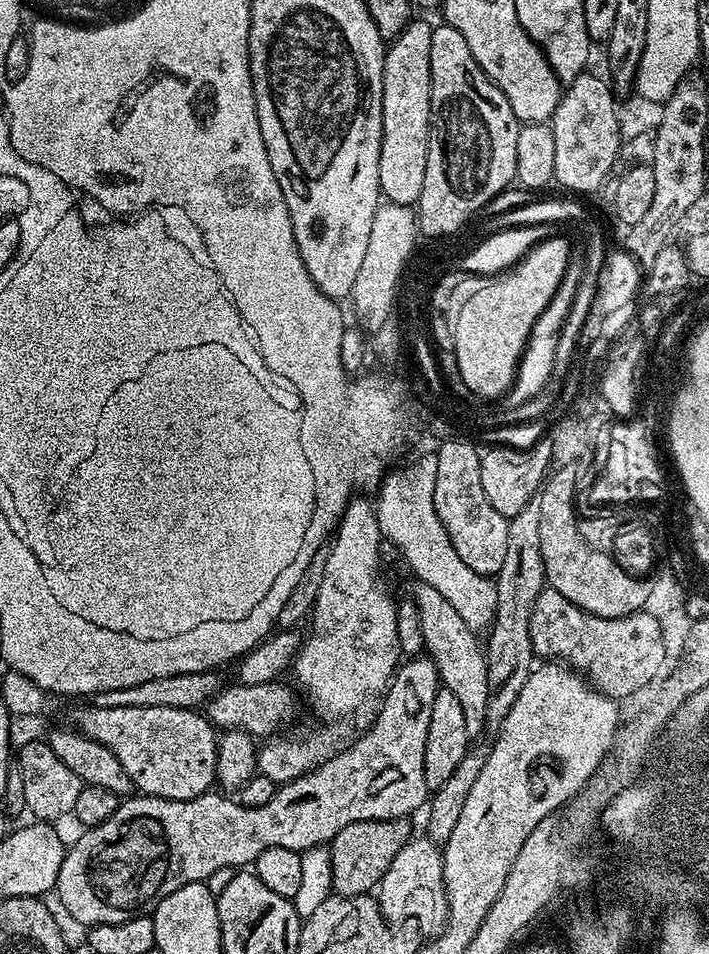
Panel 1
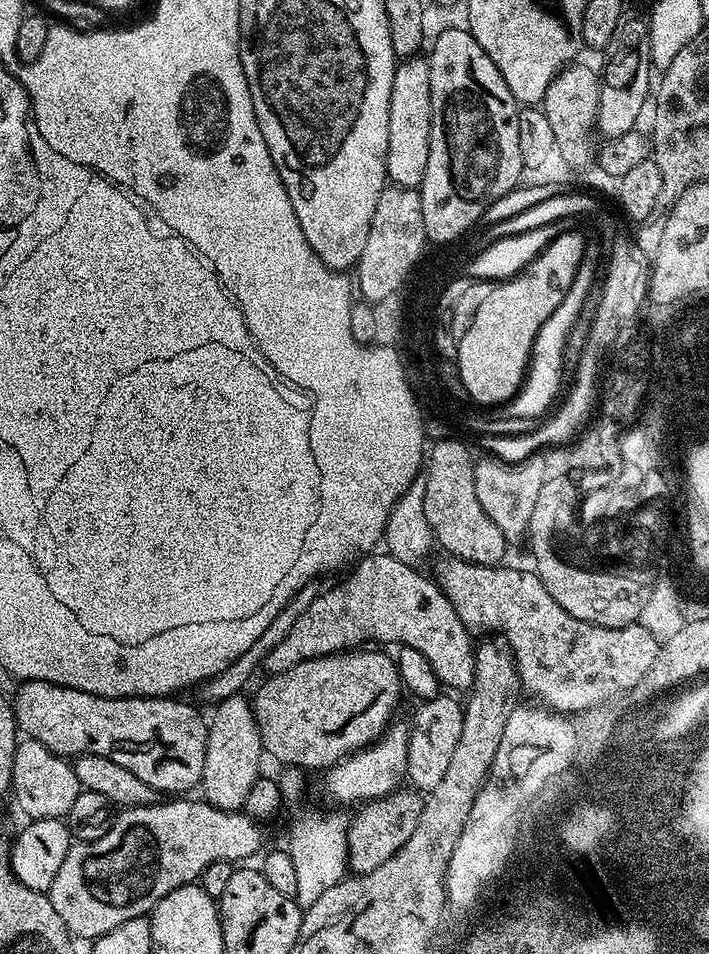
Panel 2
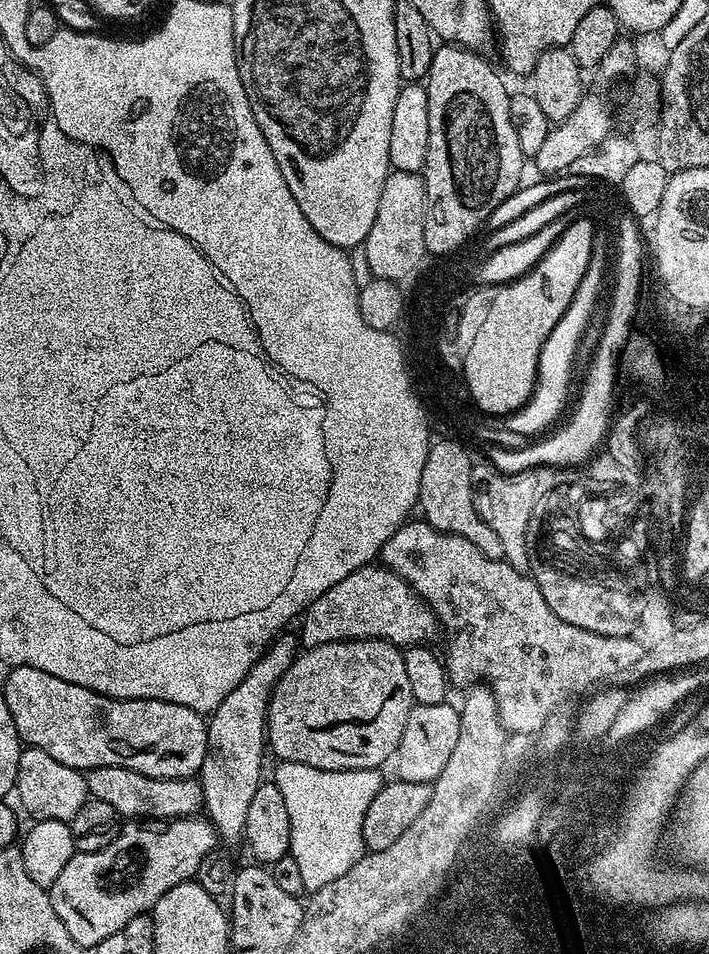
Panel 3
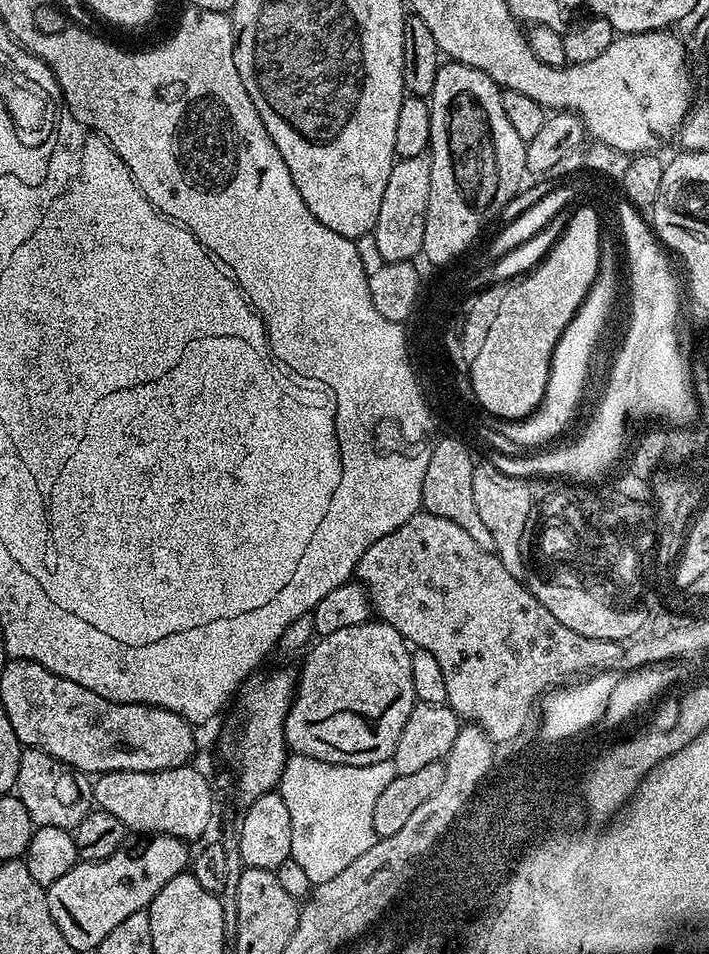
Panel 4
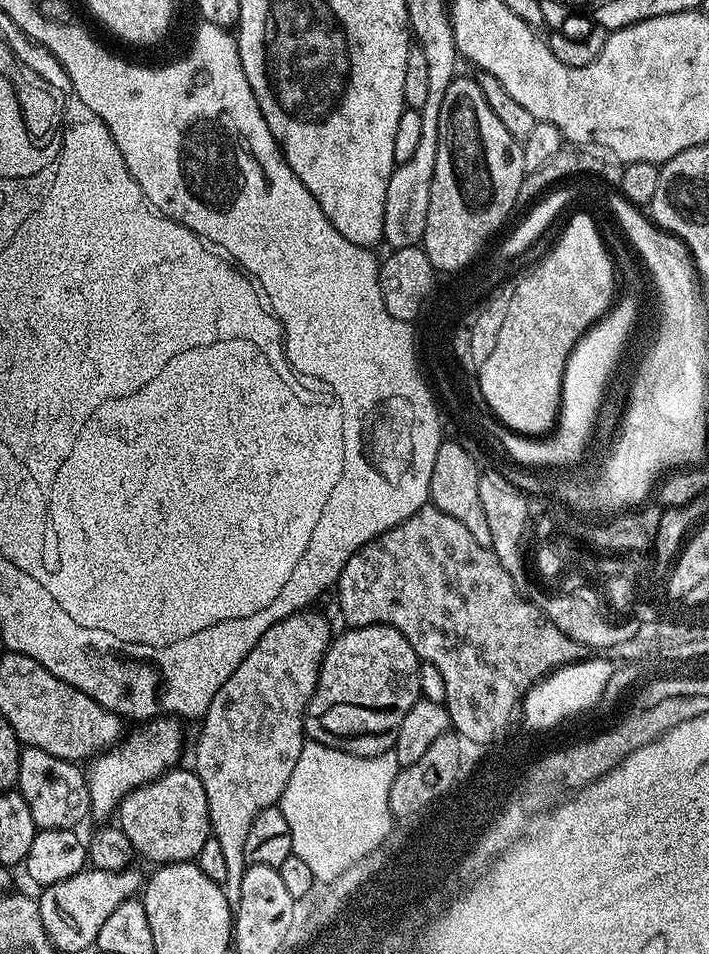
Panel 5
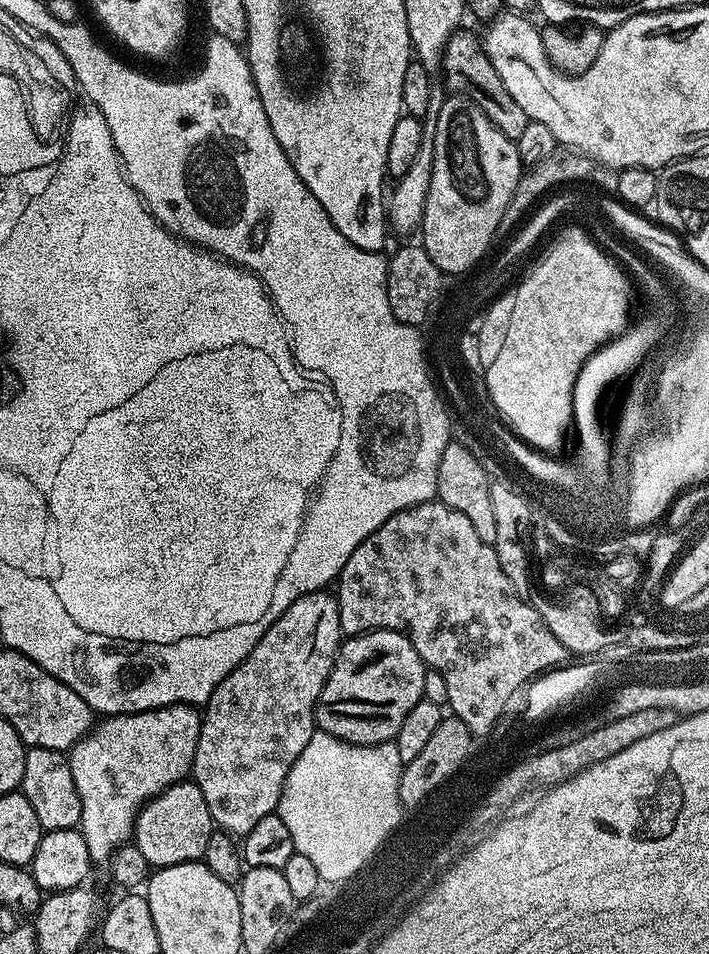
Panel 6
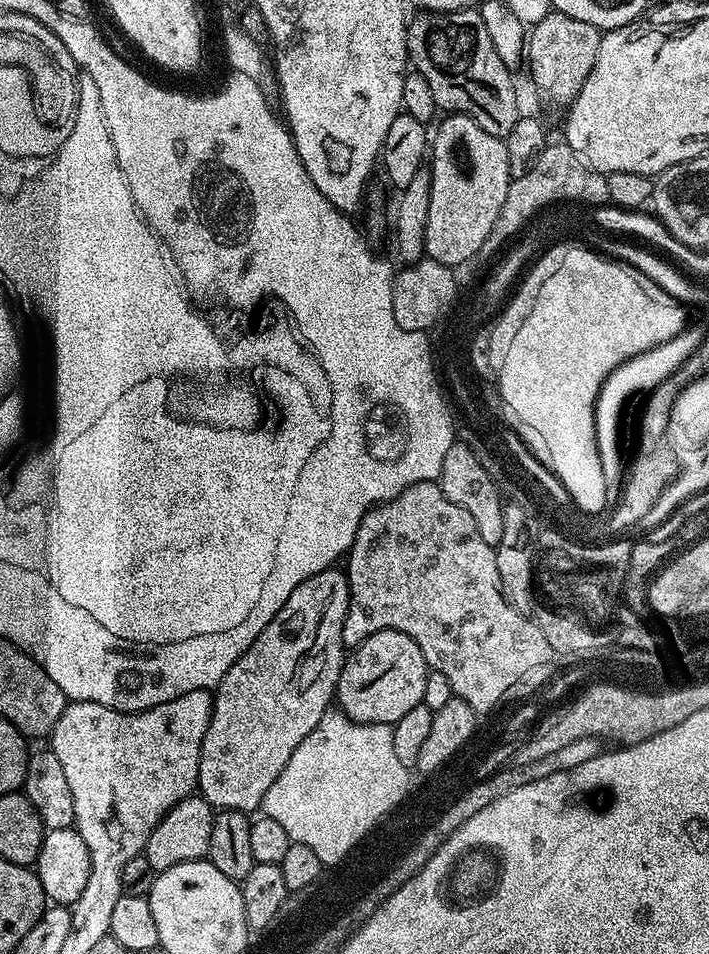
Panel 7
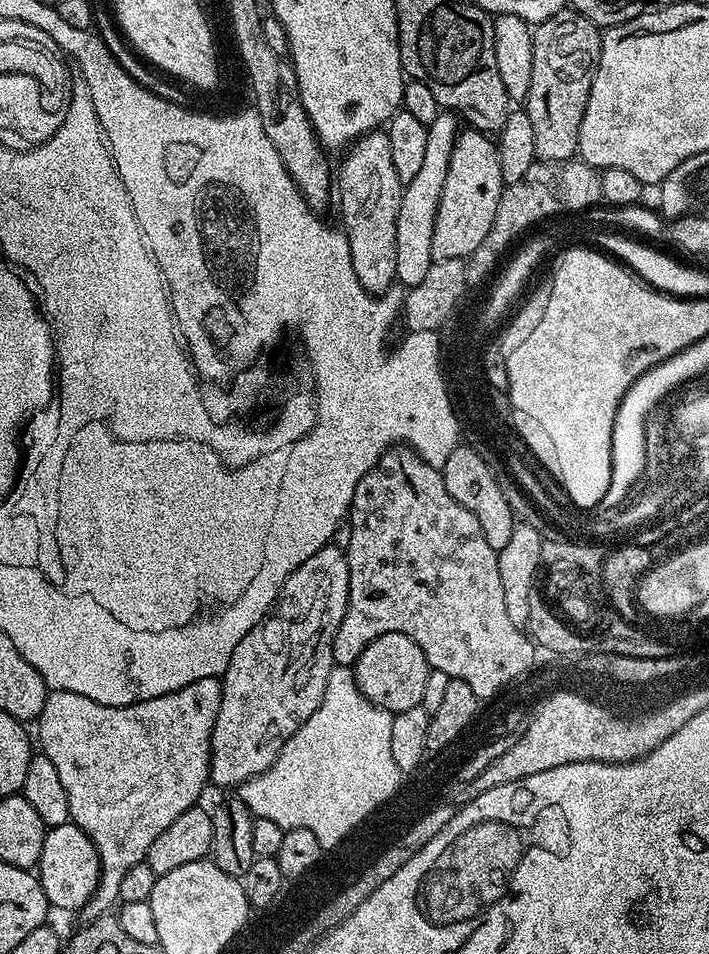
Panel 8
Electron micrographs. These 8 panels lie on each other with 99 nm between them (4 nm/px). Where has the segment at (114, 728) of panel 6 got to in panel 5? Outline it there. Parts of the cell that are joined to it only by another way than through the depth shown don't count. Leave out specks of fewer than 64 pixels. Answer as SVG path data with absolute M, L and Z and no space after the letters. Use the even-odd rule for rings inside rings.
M167 714L141 723L137 732L123 737L111 748L100 753L87 765L88 789L92 803L91 815L108 816L117 811L124 795L157 780L164 772L170 772L181 763L180 751L184 748L184 728L179 719Z

